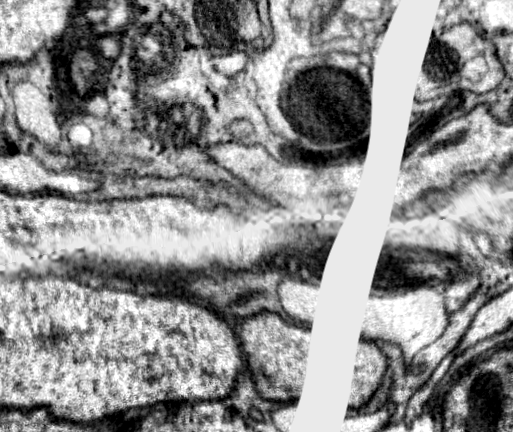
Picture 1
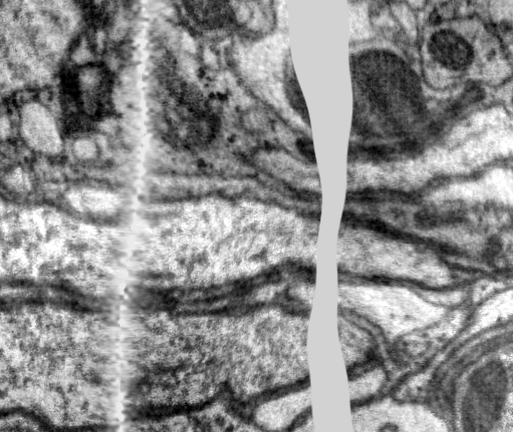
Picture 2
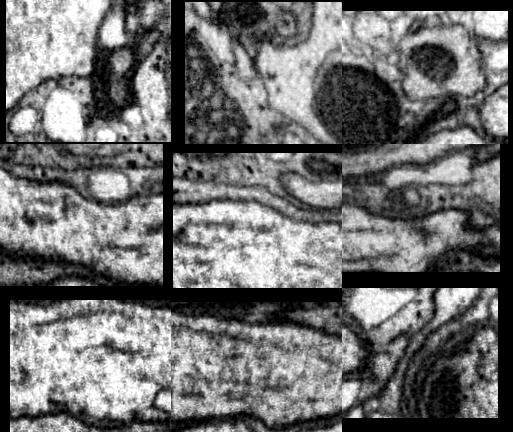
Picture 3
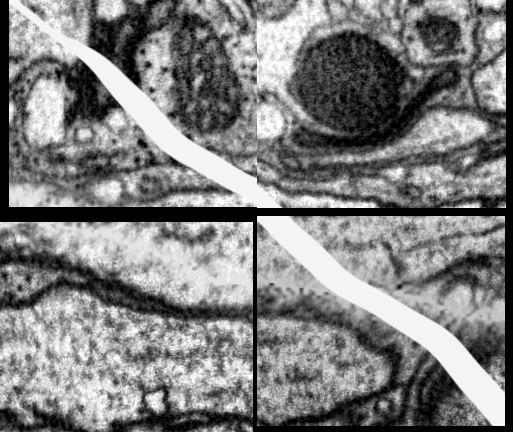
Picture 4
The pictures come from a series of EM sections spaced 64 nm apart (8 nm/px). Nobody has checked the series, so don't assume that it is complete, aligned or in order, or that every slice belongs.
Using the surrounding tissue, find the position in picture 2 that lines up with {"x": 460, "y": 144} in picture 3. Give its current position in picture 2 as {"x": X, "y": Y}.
{"x": 500, "y": 154}

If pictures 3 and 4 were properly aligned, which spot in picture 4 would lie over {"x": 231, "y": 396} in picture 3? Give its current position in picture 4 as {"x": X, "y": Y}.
{"x": 225, "y": 397}

